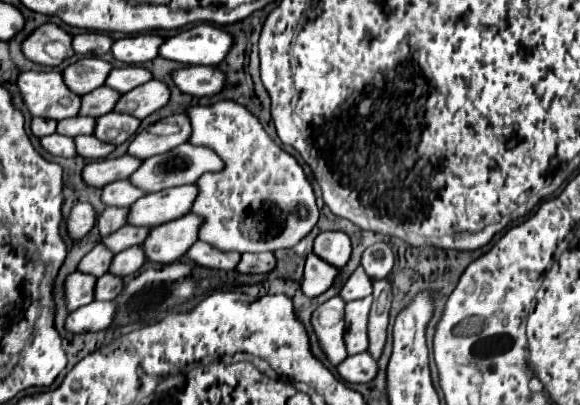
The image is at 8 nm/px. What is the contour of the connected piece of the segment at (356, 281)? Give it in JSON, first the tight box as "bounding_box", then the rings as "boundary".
{"bounding_box":[339,266,371,302],"boundary":[[[361,266],[347,278],[343,288],[339,290],[339,298],[345,302],[359,300],[359,298],[365,298],[369,294],[371,294],[371,278],[363,272]]]}

